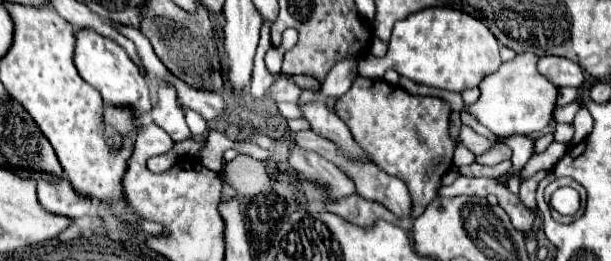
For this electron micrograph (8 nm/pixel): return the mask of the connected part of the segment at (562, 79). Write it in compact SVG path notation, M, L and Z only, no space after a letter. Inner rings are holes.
M540 57L538 71L556 87L580 87L584 81L582 69L574 61L562 57Z

